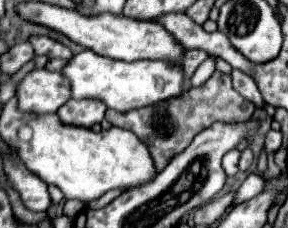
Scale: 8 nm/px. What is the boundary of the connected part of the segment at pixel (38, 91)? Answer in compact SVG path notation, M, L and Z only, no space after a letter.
M32 70L16 86L18 110L32 114L54 114L70 98L70 84L60 72Z

